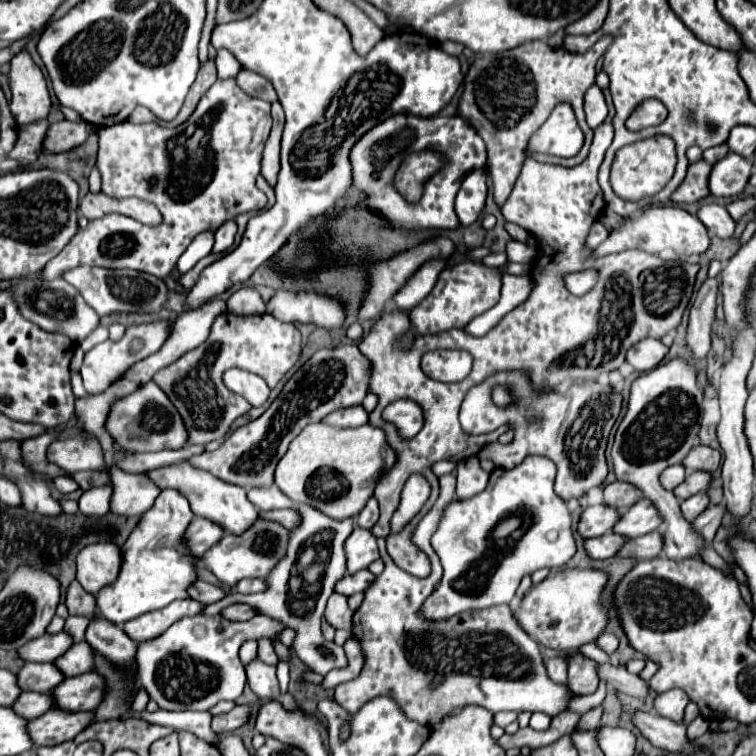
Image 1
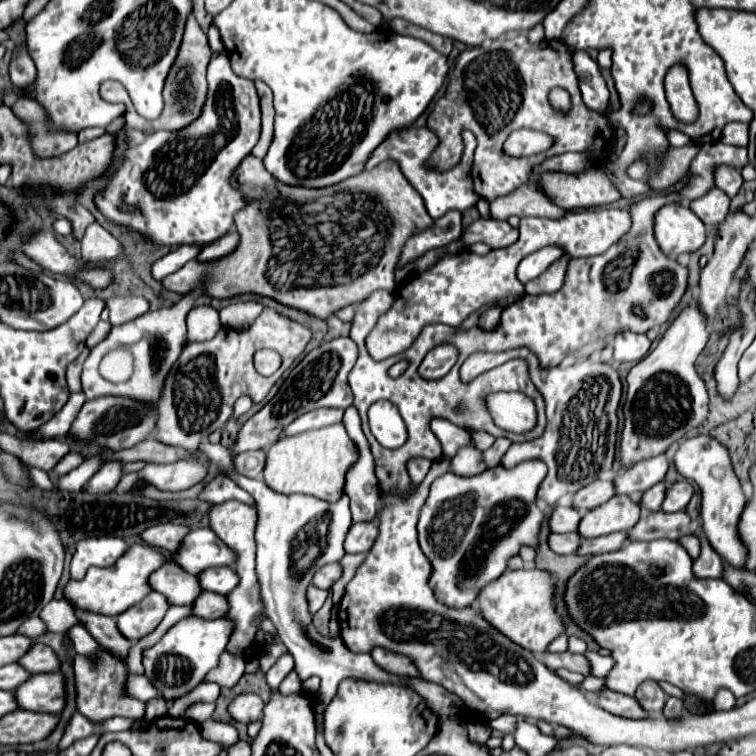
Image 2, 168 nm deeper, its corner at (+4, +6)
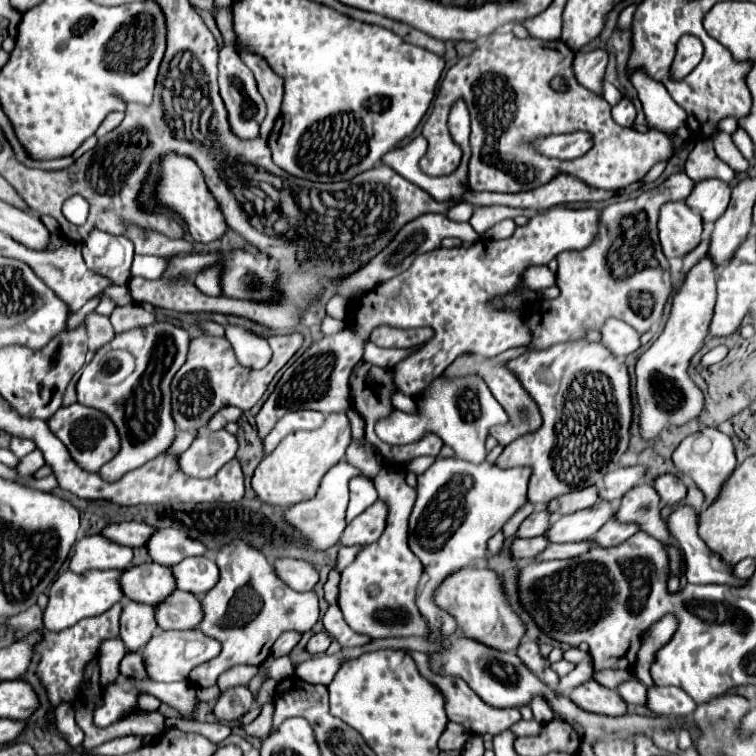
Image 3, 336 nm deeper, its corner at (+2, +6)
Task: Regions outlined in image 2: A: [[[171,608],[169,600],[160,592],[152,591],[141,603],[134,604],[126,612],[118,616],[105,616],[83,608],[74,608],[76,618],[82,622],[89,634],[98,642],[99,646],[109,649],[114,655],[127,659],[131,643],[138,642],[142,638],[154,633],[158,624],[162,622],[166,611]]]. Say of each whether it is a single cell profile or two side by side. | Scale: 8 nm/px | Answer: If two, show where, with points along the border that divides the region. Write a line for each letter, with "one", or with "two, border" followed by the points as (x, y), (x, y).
A: two, border (115, 617), (114, 621), (117, 628), (131, 642)

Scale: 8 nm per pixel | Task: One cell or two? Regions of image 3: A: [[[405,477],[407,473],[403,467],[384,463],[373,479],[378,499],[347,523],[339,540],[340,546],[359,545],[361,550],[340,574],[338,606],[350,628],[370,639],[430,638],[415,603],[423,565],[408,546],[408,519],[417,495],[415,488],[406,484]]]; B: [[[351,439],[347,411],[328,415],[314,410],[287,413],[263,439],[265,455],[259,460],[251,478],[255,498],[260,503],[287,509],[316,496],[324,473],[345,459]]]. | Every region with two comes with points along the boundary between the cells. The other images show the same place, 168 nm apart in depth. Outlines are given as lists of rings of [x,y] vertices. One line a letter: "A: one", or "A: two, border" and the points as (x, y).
A: two, border (378, 499), (387, 506), (387, 516), (383, 531), (374, 541), (361, 547)
B: two, border (325, 415), (322, 423), (317, 427), (289, 432), (271, 451), (265, 454)

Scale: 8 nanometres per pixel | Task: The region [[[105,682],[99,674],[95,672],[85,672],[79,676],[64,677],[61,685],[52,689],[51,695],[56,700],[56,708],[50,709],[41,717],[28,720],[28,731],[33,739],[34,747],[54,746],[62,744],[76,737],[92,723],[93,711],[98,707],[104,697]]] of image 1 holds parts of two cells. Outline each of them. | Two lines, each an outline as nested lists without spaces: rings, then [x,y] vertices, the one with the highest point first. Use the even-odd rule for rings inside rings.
[[[95,672],[64,677],[61,685],[52,689],[56,708],[67,712],[94,711],[104,697],[105,682]]]
[[[55,708],[41,717],[28,720],[28,731],[36,749],[54,746],[75,738],[92,723],[93,718],[93,711],[67,712]]]

